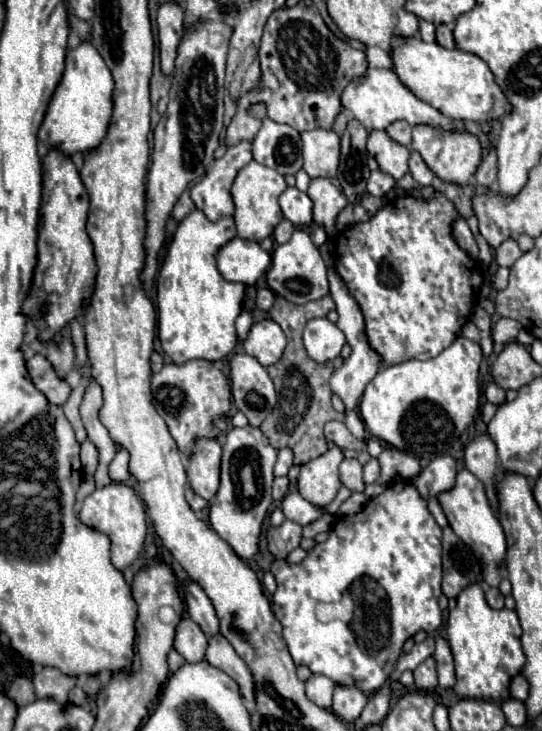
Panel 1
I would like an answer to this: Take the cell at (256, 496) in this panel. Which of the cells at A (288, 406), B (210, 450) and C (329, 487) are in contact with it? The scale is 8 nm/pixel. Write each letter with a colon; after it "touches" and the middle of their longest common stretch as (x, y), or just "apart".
A: touches (267, 439)
B: touches (220, 472)
C: apart

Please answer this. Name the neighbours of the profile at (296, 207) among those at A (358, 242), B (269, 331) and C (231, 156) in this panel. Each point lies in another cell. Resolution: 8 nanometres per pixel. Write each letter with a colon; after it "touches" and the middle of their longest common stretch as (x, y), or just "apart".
A: apart
B: apart
C: apart

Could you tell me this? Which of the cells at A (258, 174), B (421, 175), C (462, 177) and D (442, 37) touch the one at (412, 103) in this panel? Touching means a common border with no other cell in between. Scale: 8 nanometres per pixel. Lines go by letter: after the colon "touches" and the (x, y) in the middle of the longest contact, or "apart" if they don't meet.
A: apart
B: apart
C: touches (440, 128)
D: apart

